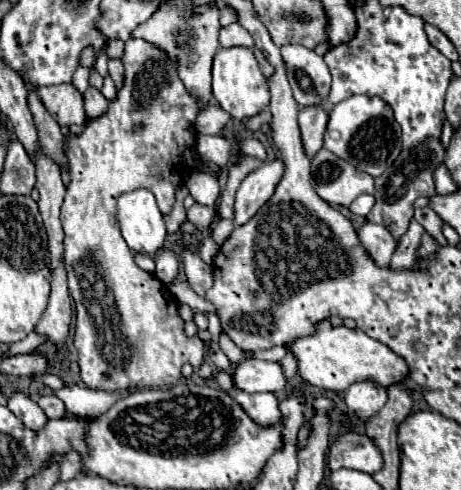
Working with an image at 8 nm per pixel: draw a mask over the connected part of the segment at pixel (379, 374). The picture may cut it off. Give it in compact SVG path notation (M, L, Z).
M323 320L321 324L317 324L317 332L313 336L293 342L289 348L299 360L299 376L305 382L323 390L345 392L351 384L365 380L371 380L381 388L389 388L395 384L405 384L409 380L407 362L401 356L397 356L387 344L367 336L359 328L331 328L331 324Z

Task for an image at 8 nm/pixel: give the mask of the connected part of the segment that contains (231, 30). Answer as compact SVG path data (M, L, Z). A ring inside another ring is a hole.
M235 22L235 24L229 24L229 26L221 28L219 44L223 48L233 48L233 46L253 48L253 38L249 36L249 32L245 32L245 28L241 28L241 24Z

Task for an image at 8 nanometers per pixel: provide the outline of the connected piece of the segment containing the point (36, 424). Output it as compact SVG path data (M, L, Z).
M15 392L9 400L7 400L7 408L25 424L25 428L29 430L41 430L47 424L47 416L43 414L43 410L37 406L35 400L31 400L31 396Z

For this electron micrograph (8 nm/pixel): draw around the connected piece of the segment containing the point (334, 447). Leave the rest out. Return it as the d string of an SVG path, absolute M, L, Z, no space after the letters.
M349 430L341 434L329 448L329 468L351 468L367 474L375 474L383 468L383 458L373 438L365 432Z

